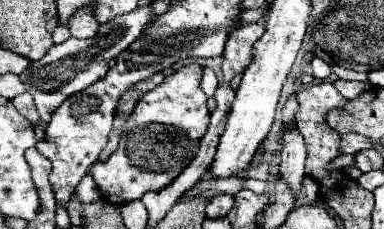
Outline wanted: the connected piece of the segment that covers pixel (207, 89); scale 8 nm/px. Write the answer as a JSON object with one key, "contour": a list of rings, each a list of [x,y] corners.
{"contour":[[[204,67],[204,75],[202,75],[202,91],[212,97],[216,93],[216,87],[218,87],[218,79],[216,79],[216,73],[208,67]]]}

